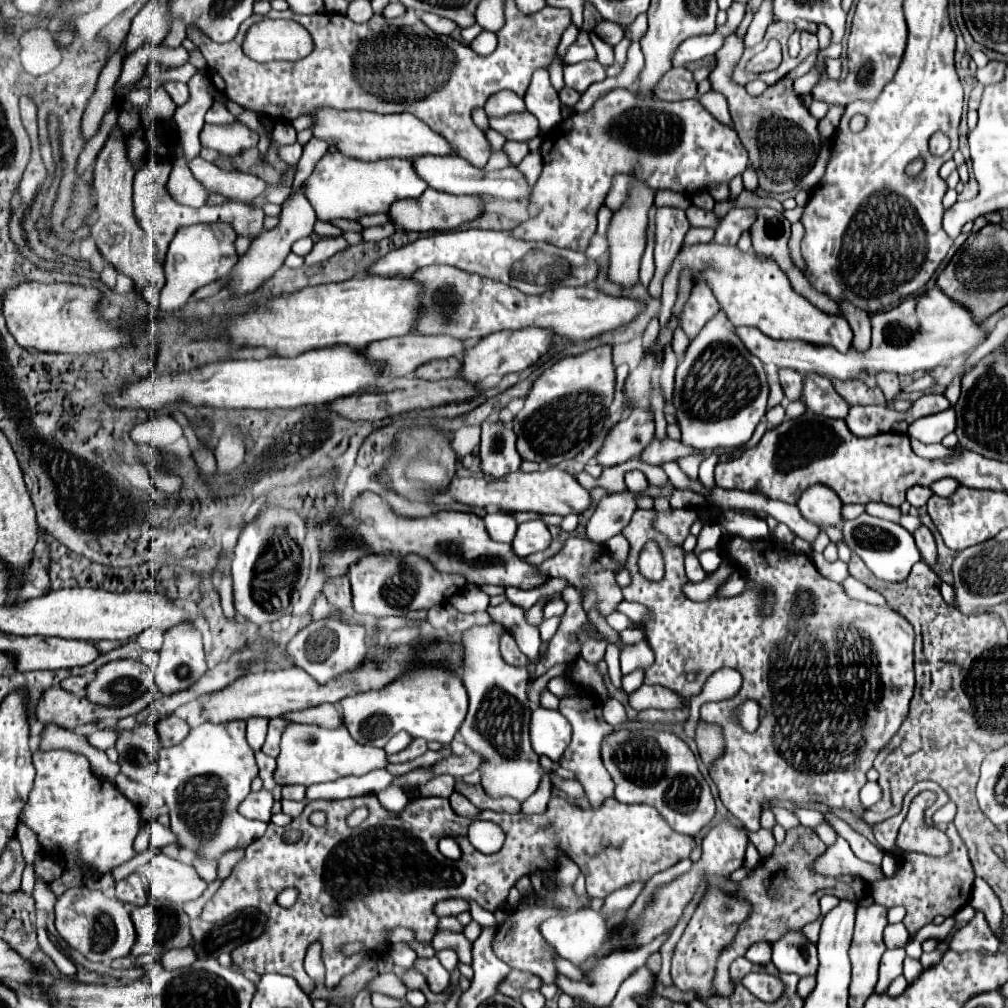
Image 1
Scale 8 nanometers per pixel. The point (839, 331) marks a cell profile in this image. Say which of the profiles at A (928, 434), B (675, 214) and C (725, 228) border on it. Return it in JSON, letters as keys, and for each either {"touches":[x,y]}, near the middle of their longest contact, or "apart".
{"A":"apart","B":{"touches":[668,270]},"C":{"touches":[723,244]}}

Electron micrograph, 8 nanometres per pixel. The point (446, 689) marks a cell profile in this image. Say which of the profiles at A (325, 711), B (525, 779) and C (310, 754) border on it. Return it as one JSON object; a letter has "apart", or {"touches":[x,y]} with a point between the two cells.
{"A":{"touches":[341,714]},"B":{"touches":[466,692]},"C":{"touches":[360,742]}}

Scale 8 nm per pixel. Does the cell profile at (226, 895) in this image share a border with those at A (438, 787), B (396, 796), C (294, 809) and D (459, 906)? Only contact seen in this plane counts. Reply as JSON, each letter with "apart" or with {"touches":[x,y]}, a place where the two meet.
{"A":{"touches":[433,796]},"B":{"touches":[387,808]},"C":{"touches":[301,812]},"D":{"touches":[447,898]}}

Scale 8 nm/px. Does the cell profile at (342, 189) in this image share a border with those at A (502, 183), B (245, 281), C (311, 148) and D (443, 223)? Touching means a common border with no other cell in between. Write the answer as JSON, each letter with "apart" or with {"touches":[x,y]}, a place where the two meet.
{"A":{"touches":[418,174]},"B":{"touches":[309,201]},"C":{"touches":[315,166]},"D":{"touches":[405,199]}}

